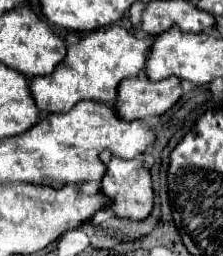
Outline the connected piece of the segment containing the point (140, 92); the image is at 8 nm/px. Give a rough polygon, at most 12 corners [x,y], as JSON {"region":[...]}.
{"region":[[177,77],[119,83],[115,111],[123,121],[157,117],[181,93]]}

